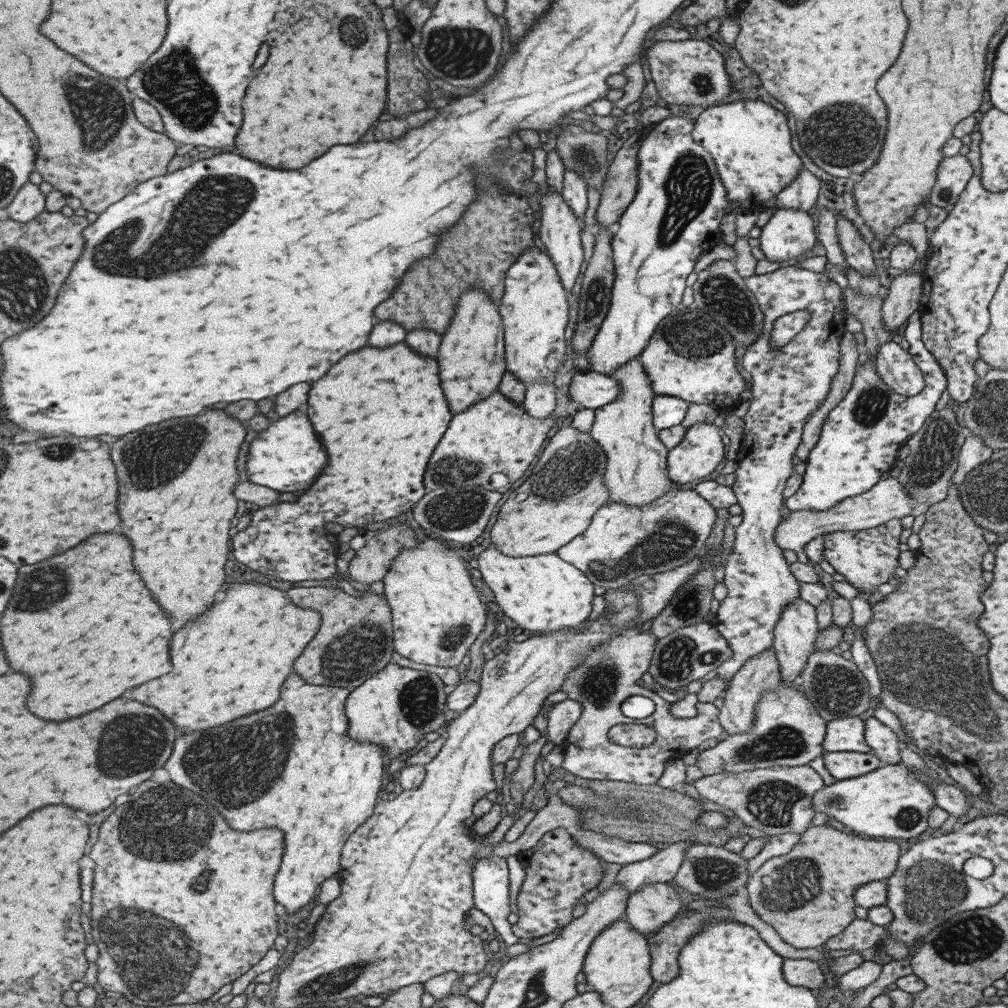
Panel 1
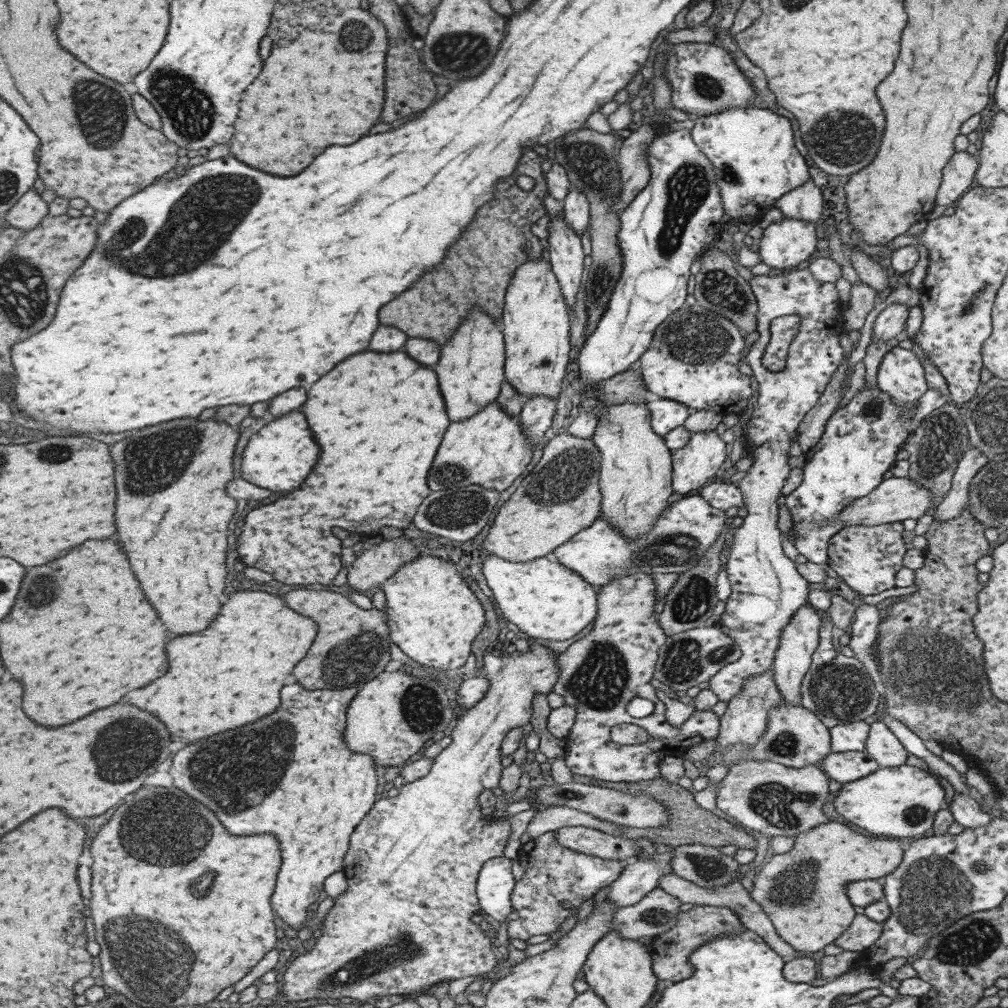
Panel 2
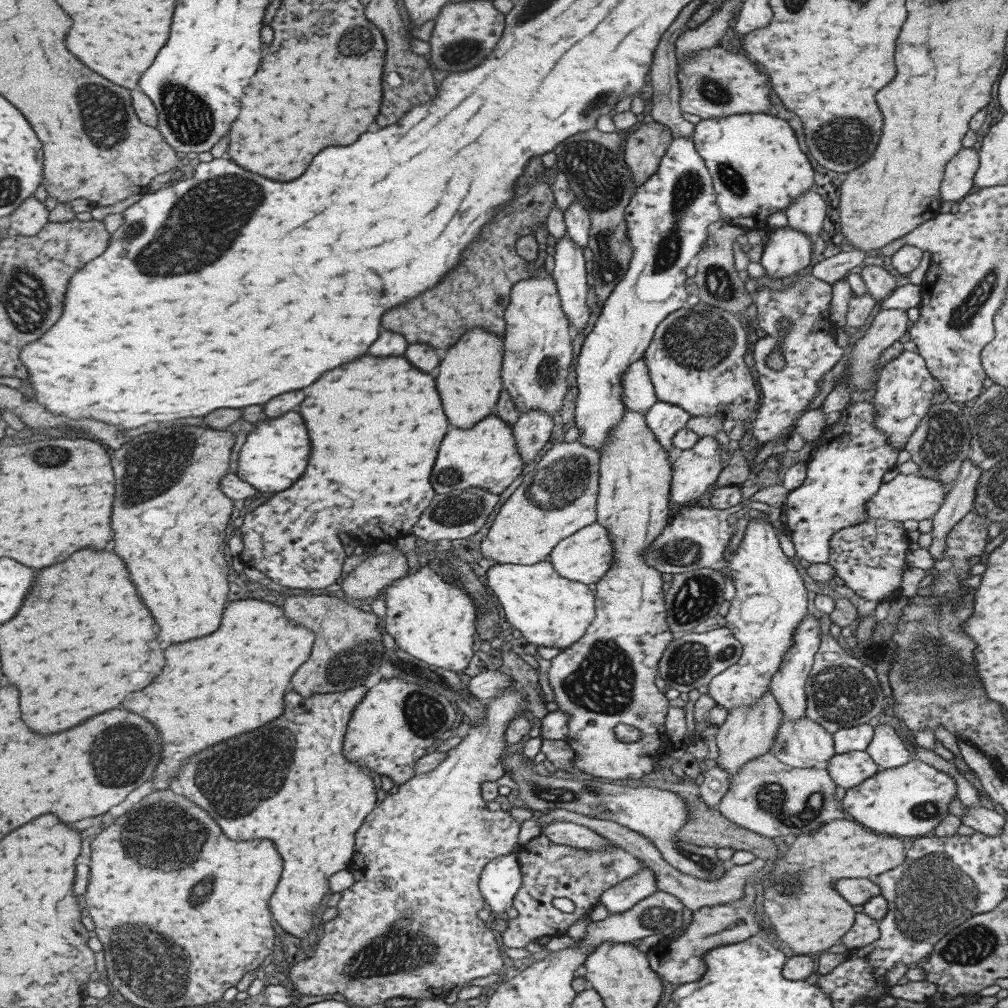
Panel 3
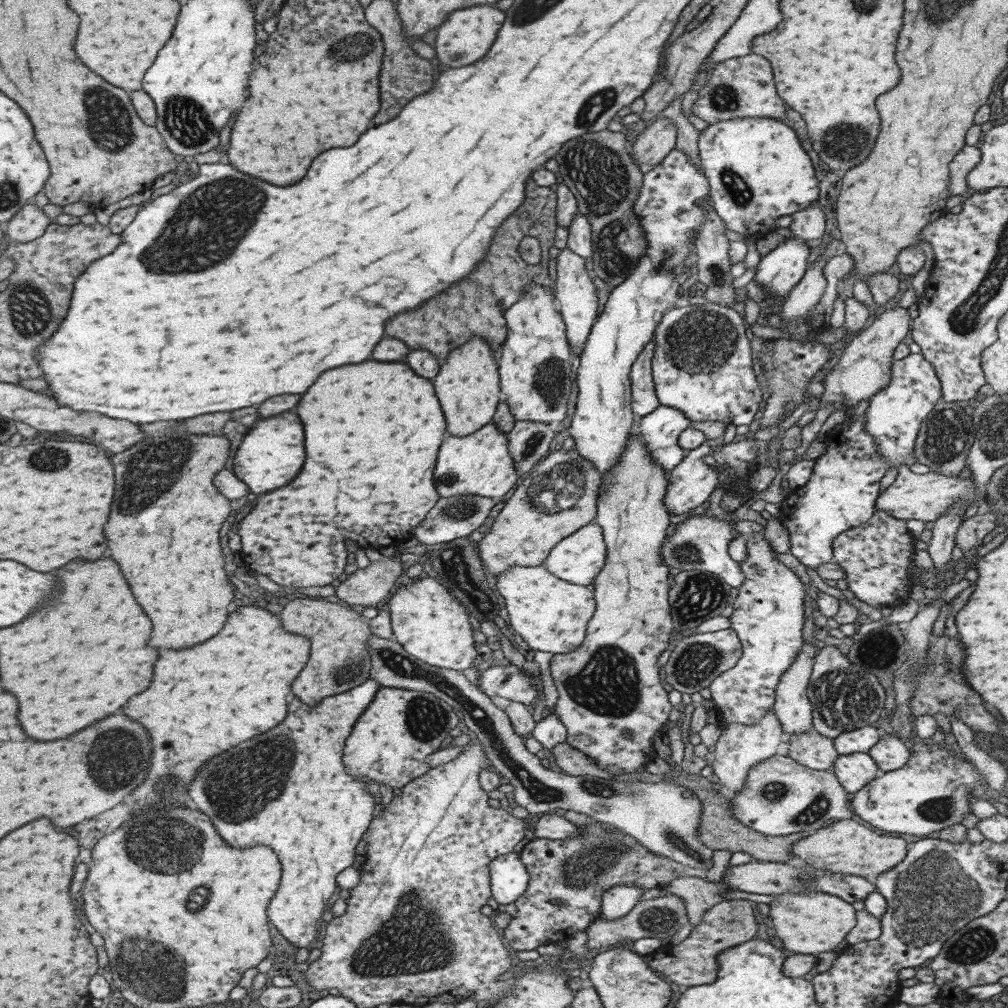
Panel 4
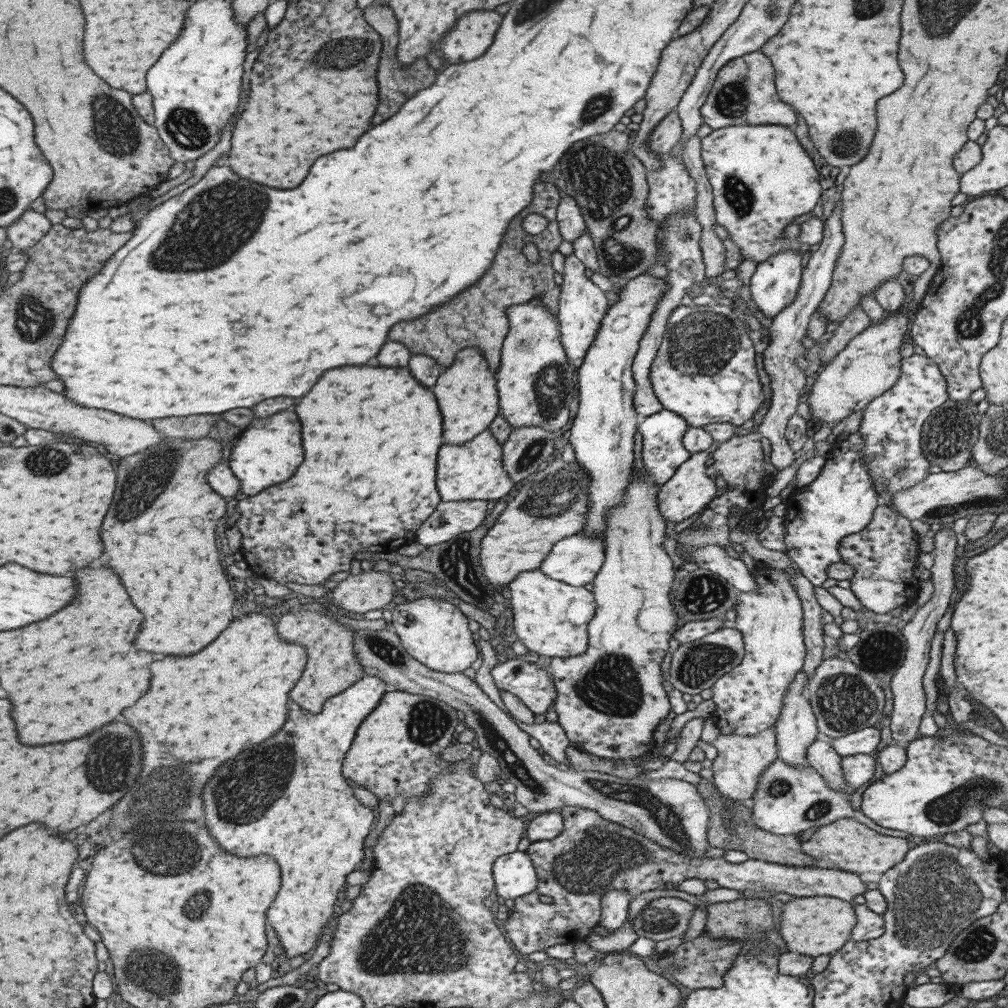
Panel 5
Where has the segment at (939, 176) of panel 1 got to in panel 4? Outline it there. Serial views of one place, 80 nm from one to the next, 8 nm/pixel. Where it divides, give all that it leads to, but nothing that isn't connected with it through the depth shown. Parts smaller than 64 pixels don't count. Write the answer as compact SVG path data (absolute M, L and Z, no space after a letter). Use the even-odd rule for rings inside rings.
M963 145L961 150L954 154L948 164L948 190L951 195L965 196L969 193L966 185L966 174L979 162L980 152L974 146Z

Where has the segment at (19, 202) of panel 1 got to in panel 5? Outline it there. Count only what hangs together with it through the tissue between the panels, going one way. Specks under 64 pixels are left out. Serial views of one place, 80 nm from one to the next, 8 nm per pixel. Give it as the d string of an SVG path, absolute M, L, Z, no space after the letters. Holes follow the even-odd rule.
M27 209L13 225L7 228L11 250L24 251L37 245L51 230L52 226L51 220L44 213Z

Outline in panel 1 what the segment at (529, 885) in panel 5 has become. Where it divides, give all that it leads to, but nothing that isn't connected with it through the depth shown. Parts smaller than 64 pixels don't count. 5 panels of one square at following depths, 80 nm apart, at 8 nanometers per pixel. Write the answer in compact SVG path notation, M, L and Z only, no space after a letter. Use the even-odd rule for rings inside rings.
M489 856L475 861L470 875L473 907L491 921L506 945L515 944L517 937L506 920L510 910L505 858Z

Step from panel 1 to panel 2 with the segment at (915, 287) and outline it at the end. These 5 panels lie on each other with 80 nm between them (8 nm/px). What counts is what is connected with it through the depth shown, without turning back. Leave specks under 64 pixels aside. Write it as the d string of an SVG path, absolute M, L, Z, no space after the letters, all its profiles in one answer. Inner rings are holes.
M891 304L891 306L887 306L887 308L881 310L873 324L870 344L873 344L875 341L893 343L893 338L903 330L906 324L908 311L909 308L907 306L901 306L901 304Z

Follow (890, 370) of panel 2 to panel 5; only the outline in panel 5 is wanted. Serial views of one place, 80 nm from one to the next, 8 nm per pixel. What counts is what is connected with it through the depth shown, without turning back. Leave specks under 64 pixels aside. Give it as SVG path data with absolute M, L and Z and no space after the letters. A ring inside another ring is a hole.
M917 354L901 357L899 371L900 373L895 384L892 384L889 390L886 390L883 394L867 403L861 415L859 428L857 429L859 436L861 436L864 442L862 459L864 460L867 474L872 478L872 483L877 494L882 490L887 491L887 494L893 494L899 489L910 487L929 474L927 467L930 465L930 462L928 462L921 452L921 428L927 416L931 414L931 411L948 399L946 382L943 375L929 358L918 356Z

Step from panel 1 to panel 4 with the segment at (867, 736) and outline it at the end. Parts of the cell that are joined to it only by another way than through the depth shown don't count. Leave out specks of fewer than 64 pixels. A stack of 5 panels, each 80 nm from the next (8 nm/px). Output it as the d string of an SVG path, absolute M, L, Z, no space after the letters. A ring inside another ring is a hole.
M887 729L866 752L876 764L879 773L894 771L909 758L909 743L896 737Z

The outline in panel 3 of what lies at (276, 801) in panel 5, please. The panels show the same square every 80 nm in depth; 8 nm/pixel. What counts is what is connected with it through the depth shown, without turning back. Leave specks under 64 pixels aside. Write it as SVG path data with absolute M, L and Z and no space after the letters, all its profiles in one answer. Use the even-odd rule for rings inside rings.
M361 685L333 694L312 694L307 698L299 698L299 694L289 690L287 710L283 710L283 716L275 718L275 722L263 726L263 738L261 728L251 730L247 738L245 734L235 736L233 740L199 752L179 772L178 782L183 794L213 815L227 838L235 842L267 838L275 842L275 850L283 860L283 872L275 892L269 898L269 912L287 934L299 939L309 934L313 925L312 916L319 908L321 898L329 892L327 878L343 870L349 862L353 854L353 834L362 825L363 818L375 808L381 796L374 790L368 768L357 768L355 763L349 764L341 754L341 740L347 721L366 690Z

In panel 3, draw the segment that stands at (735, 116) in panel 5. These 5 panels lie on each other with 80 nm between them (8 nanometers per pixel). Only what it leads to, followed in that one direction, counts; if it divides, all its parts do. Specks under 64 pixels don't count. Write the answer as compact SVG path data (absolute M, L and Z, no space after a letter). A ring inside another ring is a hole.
M718 45L699 49L686 61L676 62L678 80L678 105L682 112L699 116L701 119L721 118L732 114L768 114L771 84L758 62L741 56L738 52L726 51Z

